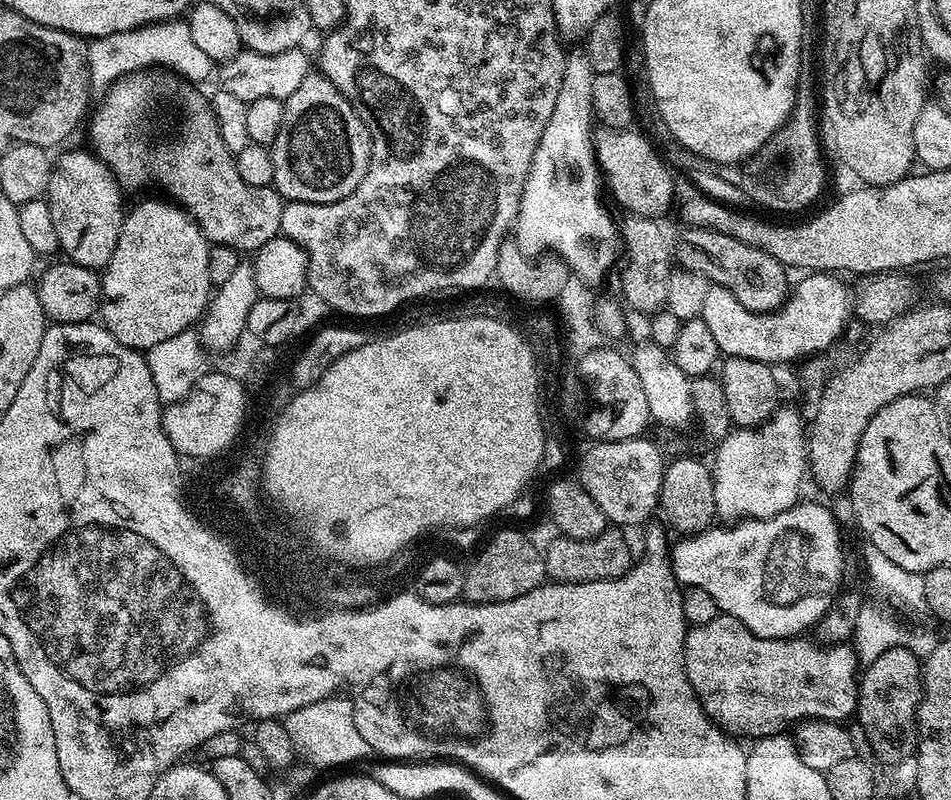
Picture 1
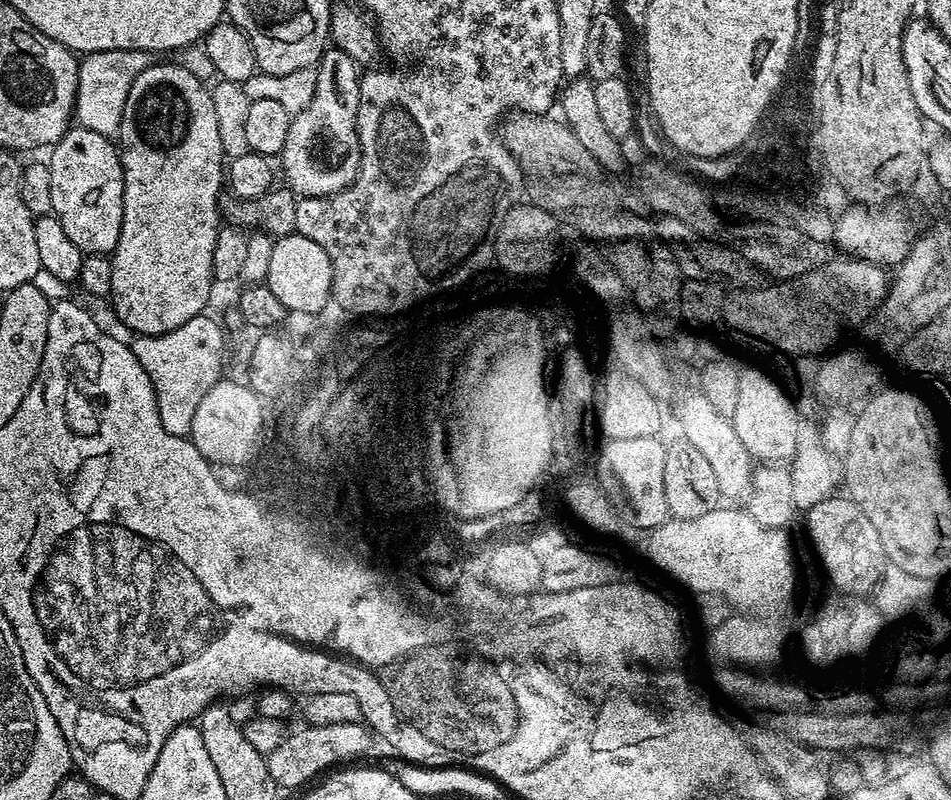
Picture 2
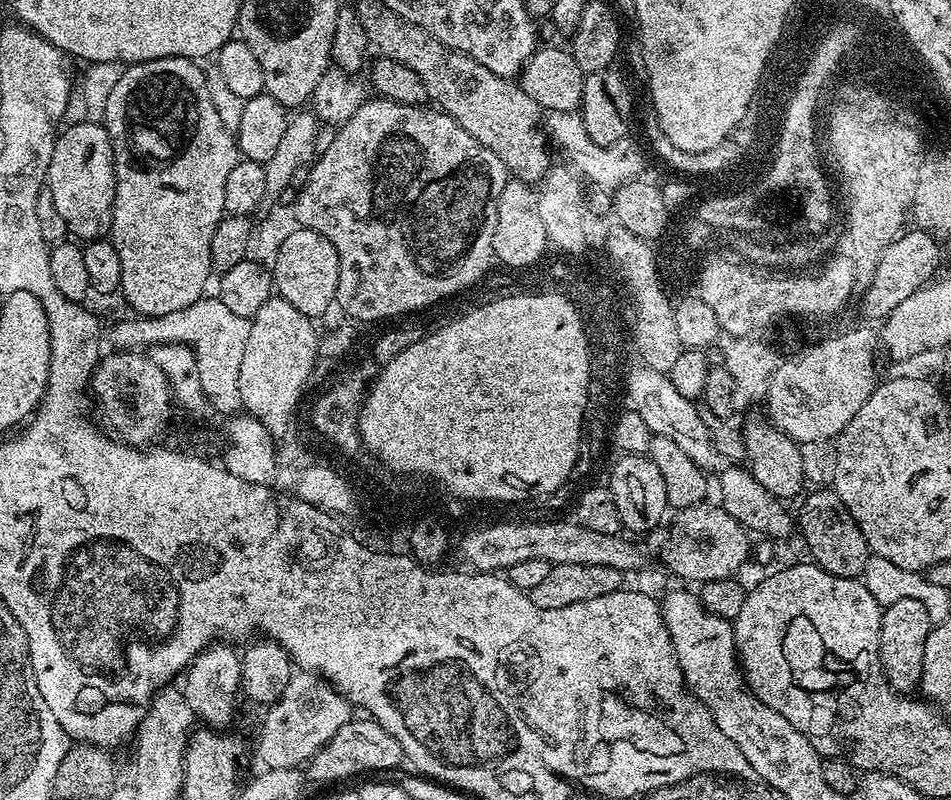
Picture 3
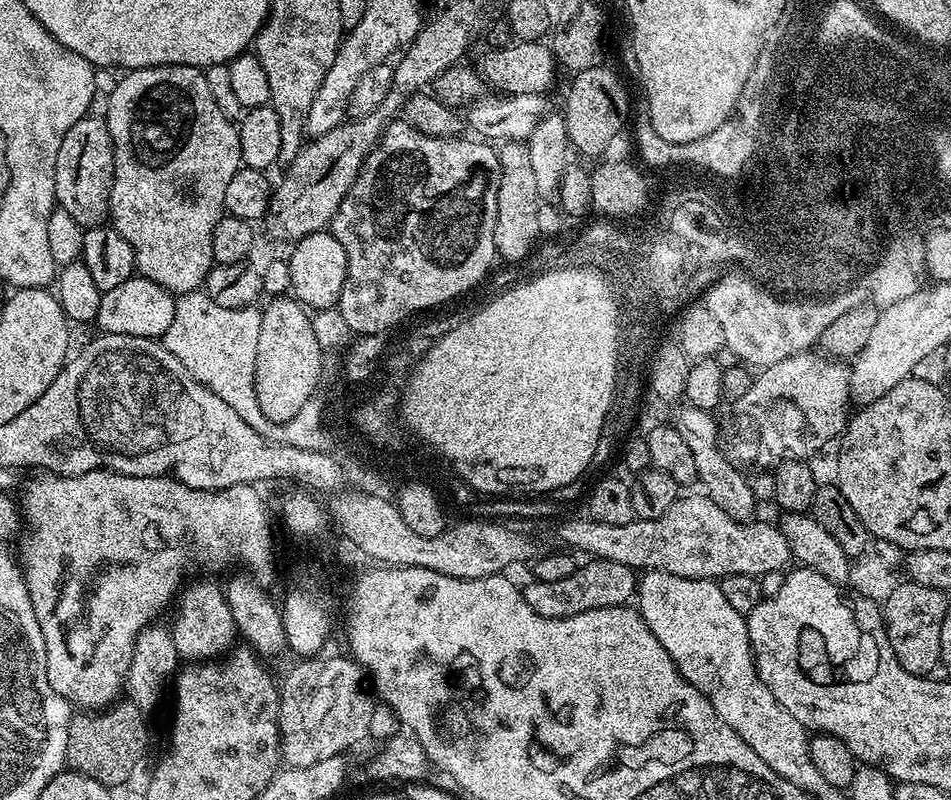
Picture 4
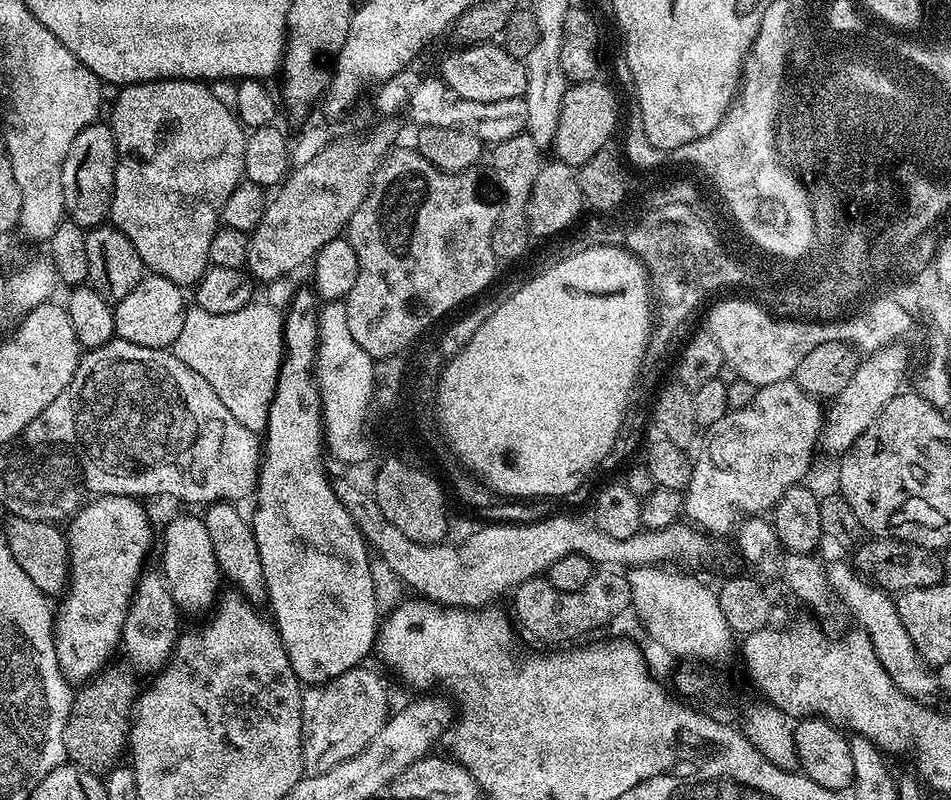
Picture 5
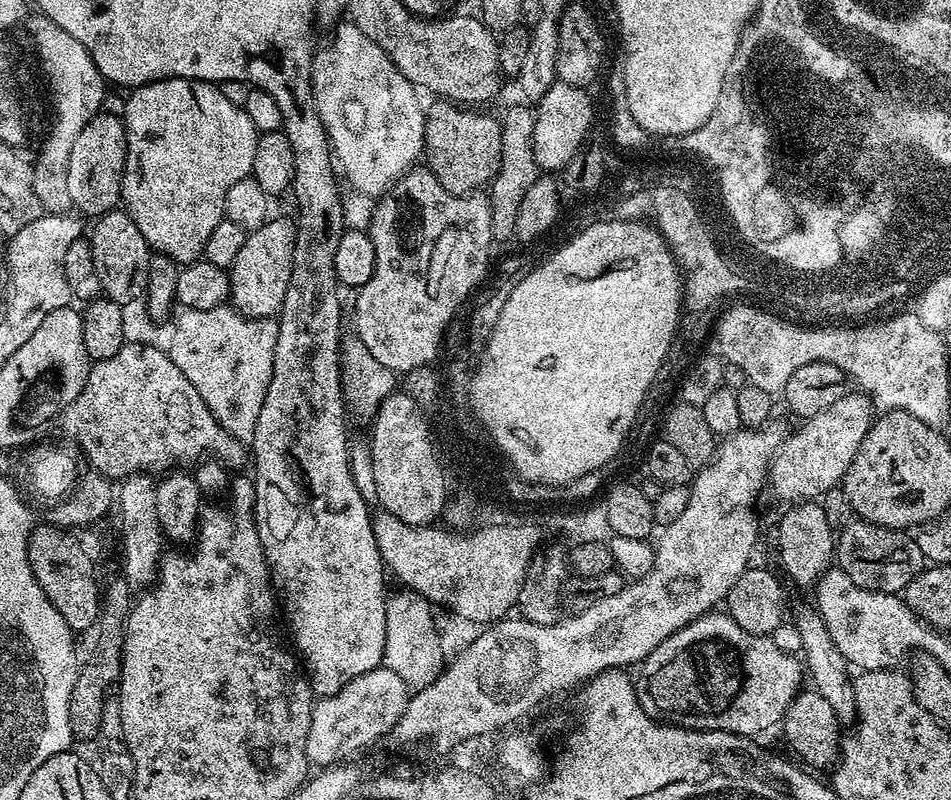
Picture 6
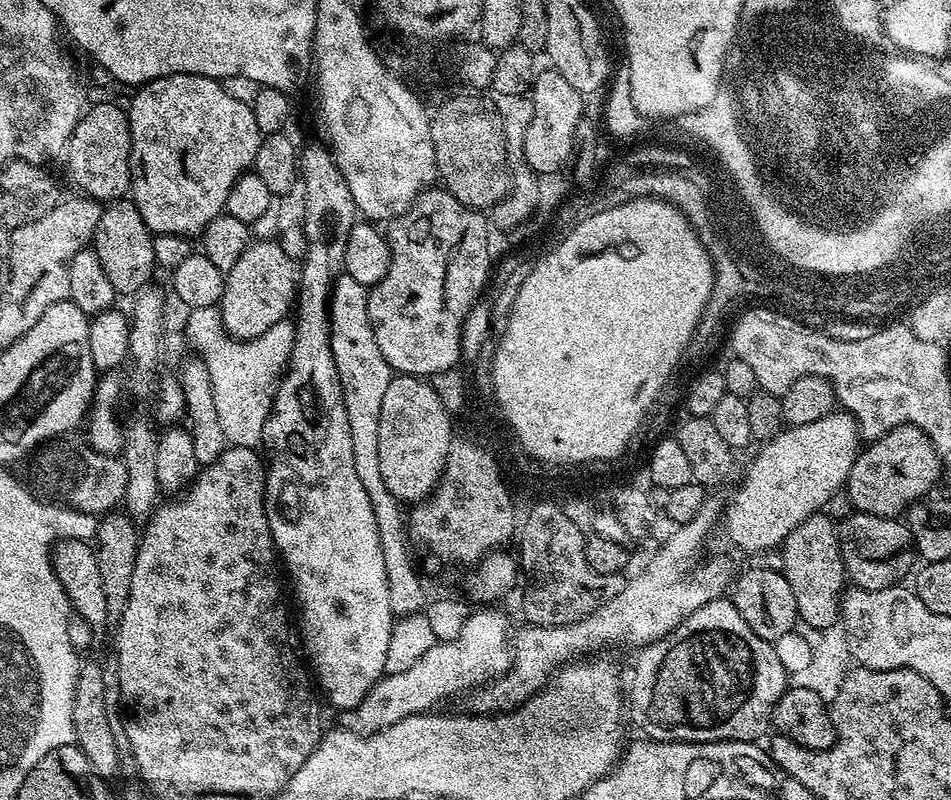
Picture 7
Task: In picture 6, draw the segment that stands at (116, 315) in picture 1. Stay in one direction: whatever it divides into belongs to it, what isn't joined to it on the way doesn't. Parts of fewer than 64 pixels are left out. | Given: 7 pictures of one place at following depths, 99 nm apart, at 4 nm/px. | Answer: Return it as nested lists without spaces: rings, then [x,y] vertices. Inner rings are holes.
[[[155,80],[131,89],[127,96],[122,111],[128,147],[123,207],[134,218],[134,226],[142,230],[142,238],[146,238],[153,253],[168,256],[180,266],[192,264],[203,257],[206,238],[225,219],[226,193],[234,182],[242,182],[242,178],[252,175],[258,139],[256,127],[244,107],[234,106],[219,86],[206,80]]]

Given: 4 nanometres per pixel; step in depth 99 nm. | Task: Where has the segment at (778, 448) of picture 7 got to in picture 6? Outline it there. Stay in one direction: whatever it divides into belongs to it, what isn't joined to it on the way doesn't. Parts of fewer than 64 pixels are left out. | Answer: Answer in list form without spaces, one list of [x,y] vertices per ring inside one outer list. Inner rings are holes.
[[[849,391],[834,406],[822,410],[822,414],[814,414],[803,421],[804,424],[792,437],[785,439],[776,455],[772,457],[772,467],[770,469],[770,492],[780,500],[787,502],[812,502],[823,492],[828,492],[832,487],[839,485],[844,476],[848,473],[850,462],[854,462],[854,454],[862,446],[862,438],[872,428],[874,419],[874,409],[871,400],[859,391]]]

